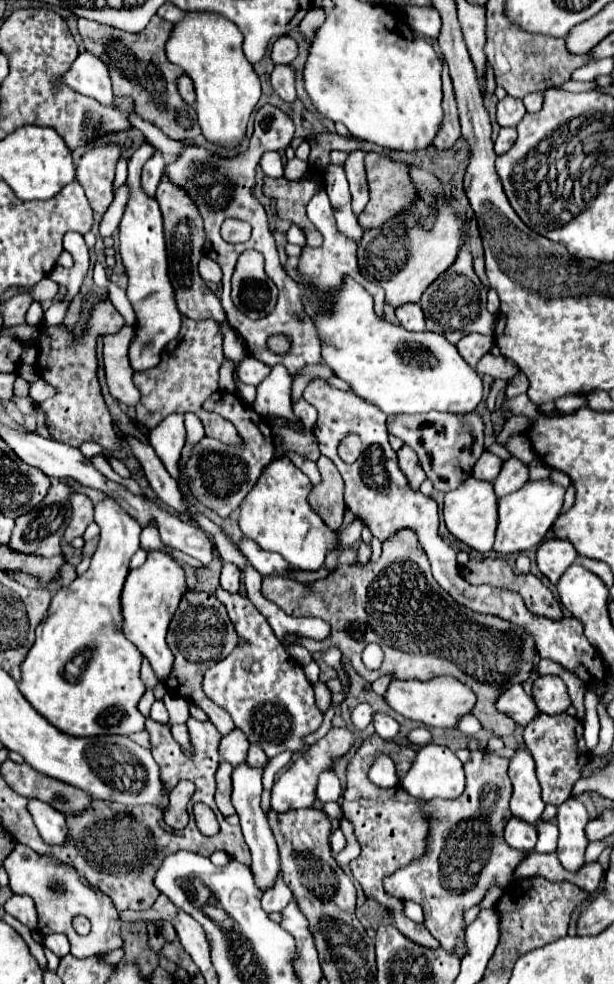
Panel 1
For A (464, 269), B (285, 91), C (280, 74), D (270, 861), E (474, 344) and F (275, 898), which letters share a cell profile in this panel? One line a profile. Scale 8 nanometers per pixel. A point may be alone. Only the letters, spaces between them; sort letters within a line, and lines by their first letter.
A
B C
D
E
F

